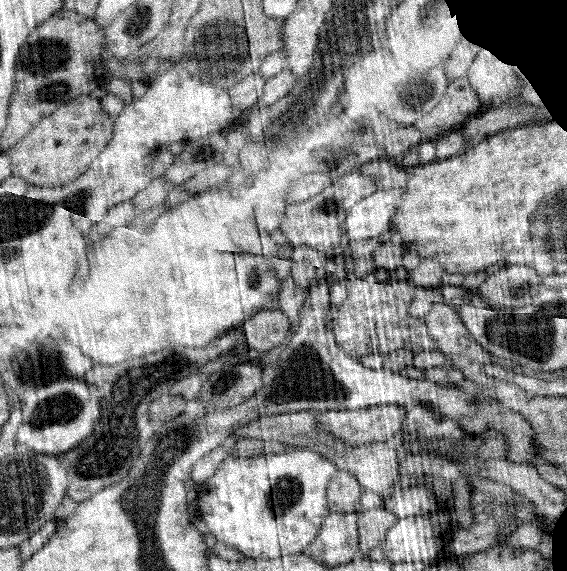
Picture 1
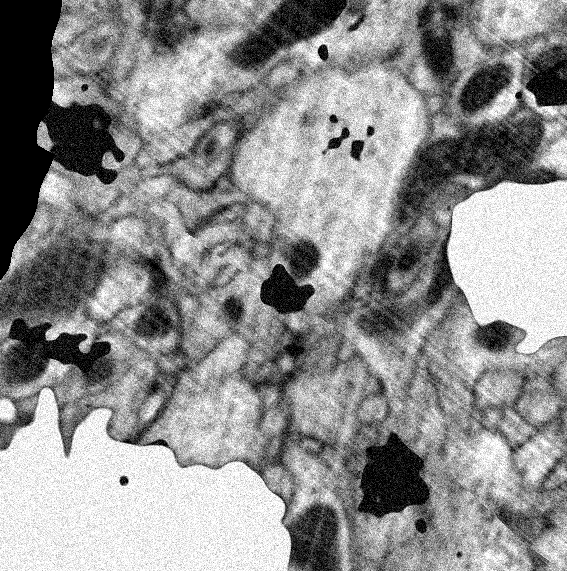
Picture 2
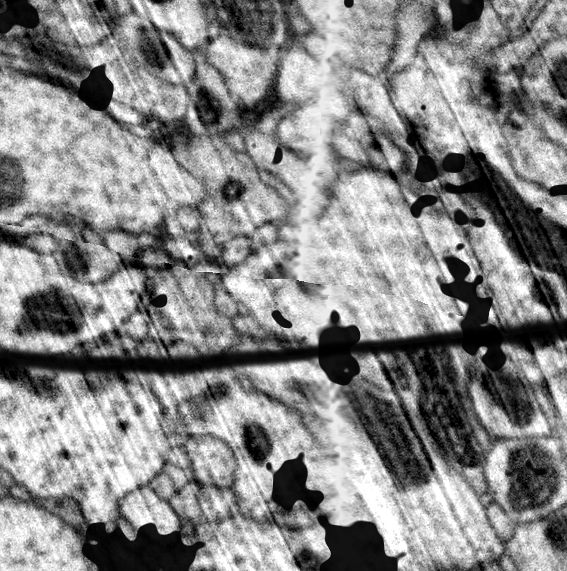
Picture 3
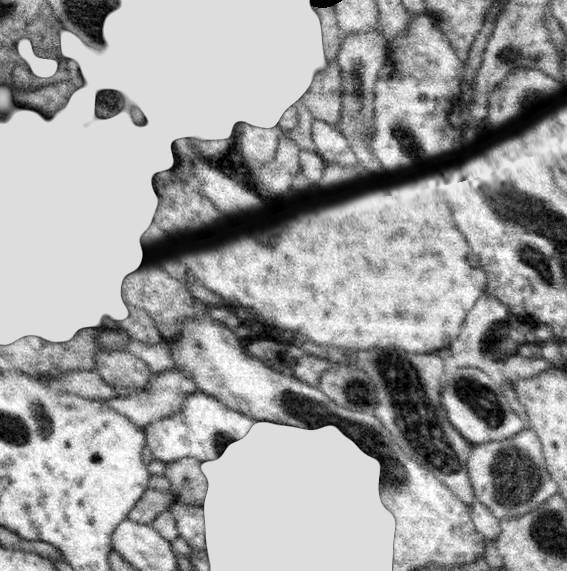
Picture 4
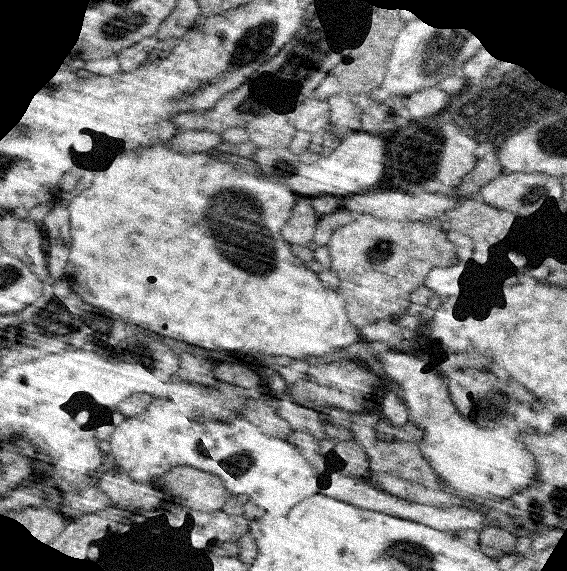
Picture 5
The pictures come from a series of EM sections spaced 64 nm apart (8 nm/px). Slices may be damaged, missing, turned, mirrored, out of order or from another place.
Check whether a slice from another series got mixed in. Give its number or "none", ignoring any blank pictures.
none

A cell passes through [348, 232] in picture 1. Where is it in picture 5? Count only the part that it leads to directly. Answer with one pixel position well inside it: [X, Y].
[446, 283]

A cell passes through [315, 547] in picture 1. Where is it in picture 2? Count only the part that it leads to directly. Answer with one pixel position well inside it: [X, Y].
[538, 409]

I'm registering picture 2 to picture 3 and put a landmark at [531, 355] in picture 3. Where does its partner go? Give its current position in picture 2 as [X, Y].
[456, 57]

